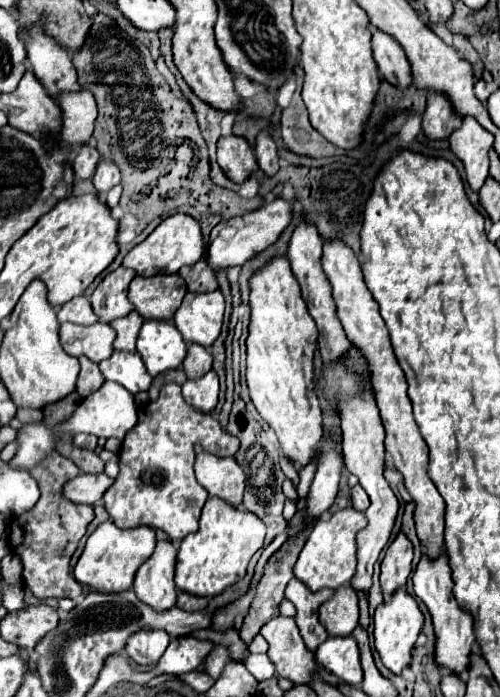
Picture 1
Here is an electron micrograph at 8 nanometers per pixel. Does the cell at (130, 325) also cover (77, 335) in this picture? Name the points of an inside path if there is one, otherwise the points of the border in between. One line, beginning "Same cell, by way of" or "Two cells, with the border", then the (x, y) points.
Two cells, with the border (110, 323), (110, 326), (112, 326), (112, 328), (114, 328), (115, 330), (115, 333), (117, 333), (114, 342), (115, 349)

